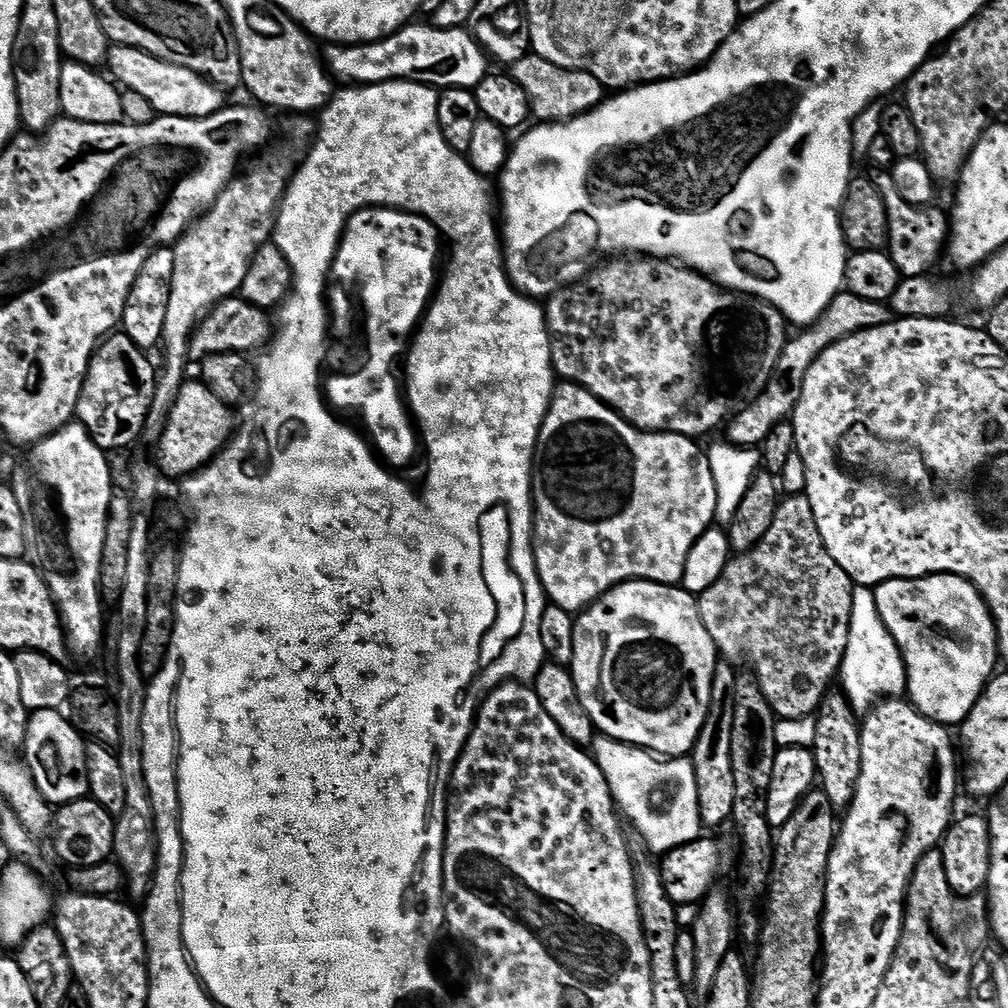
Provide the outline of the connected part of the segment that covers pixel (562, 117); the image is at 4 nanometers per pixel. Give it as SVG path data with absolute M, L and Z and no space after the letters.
M528 52L510 66L510 75L527 96L531 115L542 122L563 122L573 116L583 115L603 103L605 83L585 72L570 72L554 66L540 55Z

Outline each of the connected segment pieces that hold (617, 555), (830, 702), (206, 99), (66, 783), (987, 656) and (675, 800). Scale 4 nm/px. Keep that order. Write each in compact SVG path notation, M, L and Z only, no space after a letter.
M564 382L555 389L552 402L548 405L548 413L546 414L546 418L540 427L540 436L536 440L536 455L532 461L532 507L534 509L534 539L532 542L532 556L536 559L536 573L538 574L538 578L542 582L545 593L547 593L549 597L552 596L551 599L553 601L564 602L564 599L566 599L567 596L576 595L581 596L581 598L584 599L584 602L592 602L601 595L602 587L600 588L600 584L604 584L603 586L615 586L623 584L625 580L649 580L655 584L671 584L673 586L679 585L681 581L683 581L684 567L688 561L690 550L698 542L700 535L707 529L713 527L714 517L716 514L716 487L714 486L714 478L712 477L710 466L708 465L707 455L705 455L702 451L702 448L700 452L700 448L696 444L699 443L697 443L693 437L683 436L677 432L646 432L642 428L635 428L634 425L631 424L629 420L624 419L619 412L616 412L613 408L609 408L608 405L603 404L600 399L598 399L594 394L590 394L579 384Z
M829 695L818 709L814 755L819 783L821 785L824 783L822 785L824 795L832 803L833 808L844 810L851 804L856 793L856 782L862 762L861 725L852 711L852 705L843 695L831 696Z
M123 46L109 47L106 68L116 75L117 85L129 88L136 96L141 96L154 113L161 117L174 116L189 120L201 120L218 109L225 107L226 100L219 87L206 76L200 76L194 70L186 70L182 66L174 66L165 60L154 58L137 48Z
M36 710L29 715L22 745L22 759L38 790L49 804L72 804L89 795L88 752L84 744L86 745L85 737L80 735L76 725L63 711Z
M950 572L909 580L884 580L875 585L874 592L874 607L904 656L904 666L908 669L906 696L912 707L939 724L963 725L993 675L992 667L998 664L996 621L988 611L984 597L969 580L953 576Z
M603 734L591 741L590 755L600 767L623 819L641 828L654 847L680 848L683 844L691 846L701 839L702 821L695 768L686 766L683 759L661 758L647 748L624 744Z

